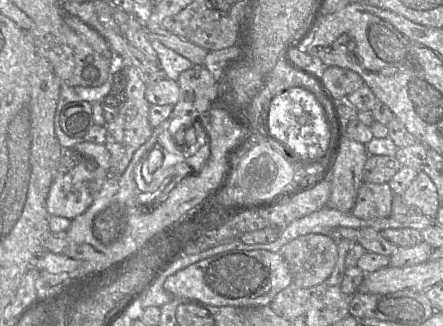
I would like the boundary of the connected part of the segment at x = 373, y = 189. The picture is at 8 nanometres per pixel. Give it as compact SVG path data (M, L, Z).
M363 182L351 213L362 220L389 217L392 213L393 196L388 183Z

